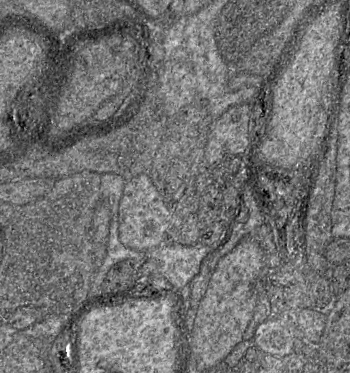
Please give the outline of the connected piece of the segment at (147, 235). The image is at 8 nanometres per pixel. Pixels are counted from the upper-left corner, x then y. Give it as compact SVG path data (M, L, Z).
M149 172L126 181L119 204L119 237L122 244L134 250L148 250L163 244L164 234L174 224L174 216L155 187Z

